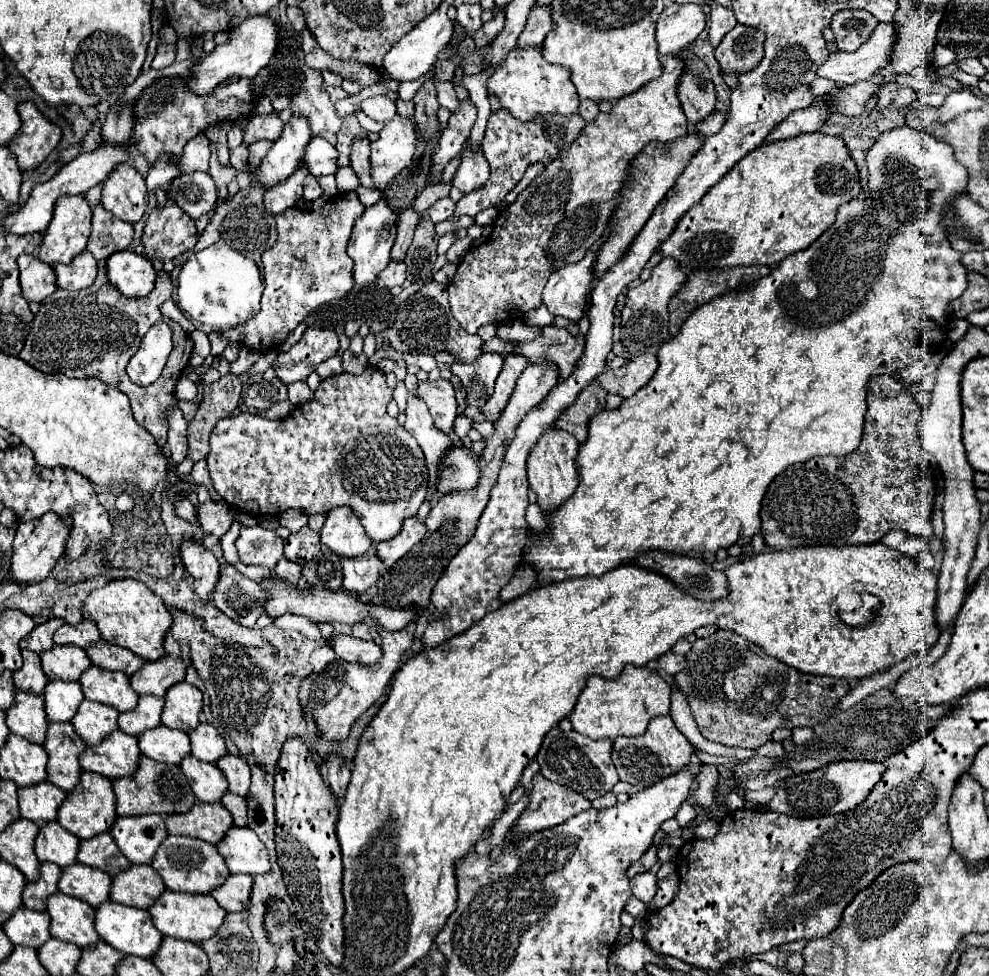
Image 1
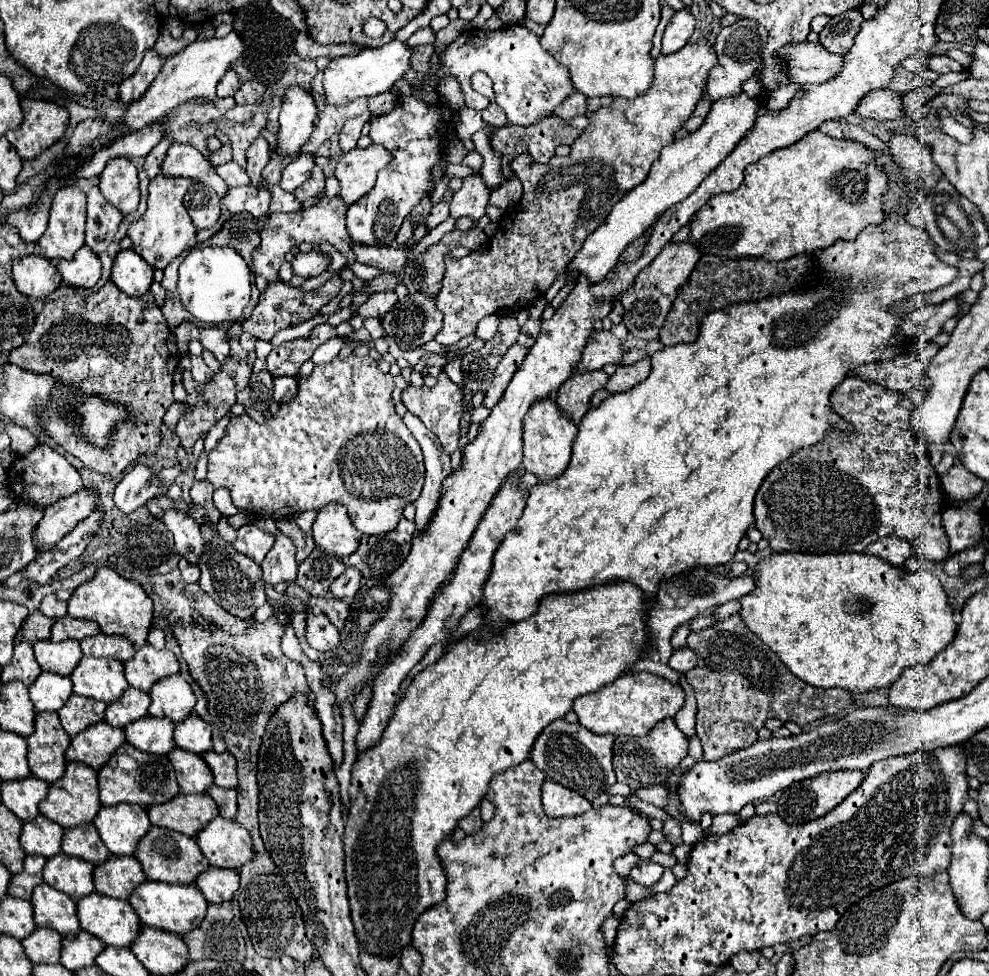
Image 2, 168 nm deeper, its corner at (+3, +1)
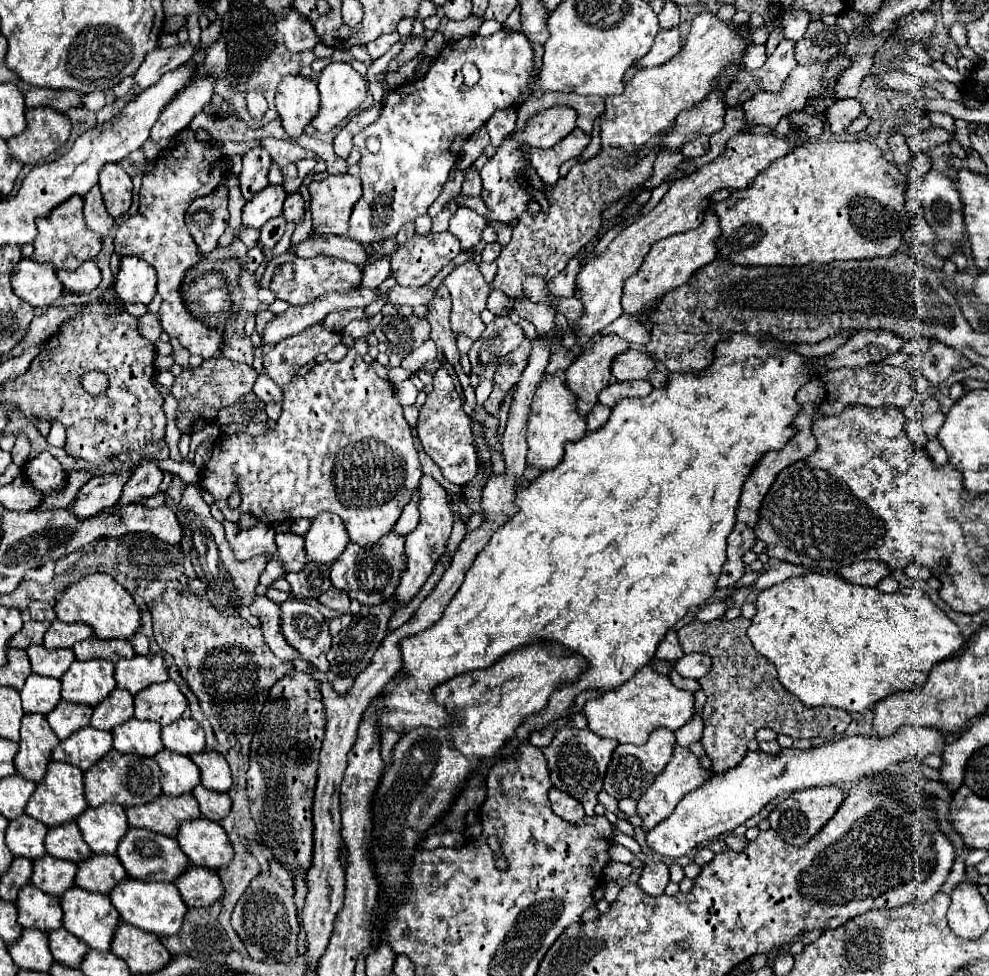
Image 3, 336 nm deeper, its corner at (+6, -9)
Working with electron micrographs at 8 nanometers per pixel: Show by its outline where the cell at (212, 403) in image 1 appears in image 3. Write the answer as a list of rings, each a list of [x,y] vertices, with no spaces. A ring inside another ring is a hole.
[[[211,358],[211,360],[205,360],[199,368],[183,370],[183,374],[177,376],[175,384],[171,386],[171,394],[179,402],[177,428],[181,430],[181,434],[191,436],[203,430],[205,426],[213,424],[221,408],[237,402],[241,396],[251,392],[255,378],[257,378],[257,372],[253,366],[233,362],[227,358]]]

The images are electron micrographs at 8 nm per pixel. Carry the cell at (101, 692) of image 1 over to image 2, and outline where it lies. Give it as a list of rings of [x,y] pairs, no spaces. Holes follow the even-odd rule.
[[[82,658],[74,672],[70,674],[74,684],[74,694],[102,700],[106,704],[114,702],[128,688],[124,678],[124,668],[114,658]]]

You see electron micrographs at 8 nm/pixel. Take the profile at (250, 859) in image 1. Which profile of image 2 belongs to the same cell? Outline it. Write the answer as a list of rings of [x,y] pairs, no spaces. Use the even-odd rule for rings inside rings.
[[[222,816],[210,820],[194,840],[210,866],[238,870],[242,864],[254,858],[248,830]]]

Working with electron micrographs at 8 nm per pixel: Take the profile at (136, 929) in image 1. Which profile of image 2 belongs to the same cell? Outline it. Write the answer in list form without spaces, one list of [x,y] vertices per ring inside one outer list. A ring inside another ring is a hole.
[[[98,892],[78,900],[76,916],[82,930],[118,948],[132,944],[132,936],[136,936],[136,928],[140,928],[140,920],[128,900],[110,898]]]

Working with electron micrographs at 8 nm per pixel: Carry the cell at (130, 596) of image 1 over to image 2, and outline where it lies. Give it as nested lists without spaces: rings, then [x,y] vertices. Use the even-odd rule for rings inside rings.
[[[104,566],[98,568],[94,578],[88,582],[80,584],[70,600],[68,600],[68,614],[72,618],[92,618],[98,622],[100,630],[104,634],[120,634],[132,640],[136,648],[142,648],[148,638],[148,630],[152,626],[152,616],[154,616],[154,604],[142,590],[142,586],[134,580],[126,580],[118,576],[112,568]]]

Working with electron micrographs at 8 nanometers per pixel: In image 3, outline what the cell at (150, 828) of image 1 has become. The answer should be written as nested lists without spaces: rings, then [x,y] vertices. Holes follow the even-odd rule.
[[[119,804],[85,810],[85,814],[77,818],[77,826],[89,848],[101,854],[115,854],[121,838],[129,830],[125,808]]]

